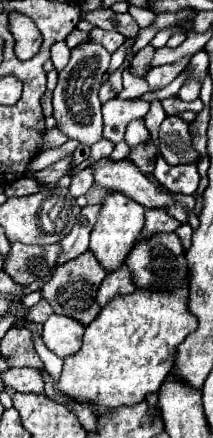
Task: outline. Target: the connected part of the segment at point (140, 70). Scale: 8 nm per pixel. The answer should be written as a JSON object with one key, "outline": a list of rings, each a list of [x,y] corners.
{"outline":[[[146,46],[146,48],[142,48],[136,56],[134,56],[134,60],[132,60],[132,74],[136,74],[136,76],[140,76],[140,78],[144,78],[146,74],[148,74],[148,64],[150,64],[150,58],[152,58],[152,54],[154,54],[154,48],[152,46]]]}

